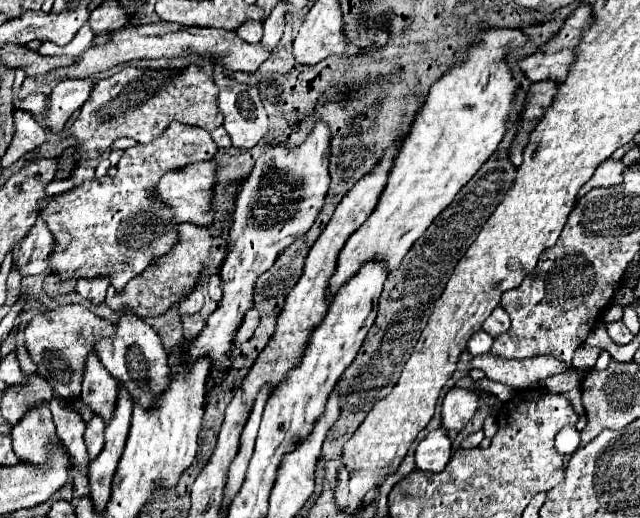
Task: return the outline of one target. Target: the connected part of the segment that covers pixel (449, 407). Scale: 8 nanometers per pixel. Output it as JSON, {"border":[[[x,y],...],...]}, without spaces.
{"border":[[[451,388],[441,408],[443,428],[461,432],[471,422],[477,410],[479,410],[479,398],[475,392],[465,388]]]}

